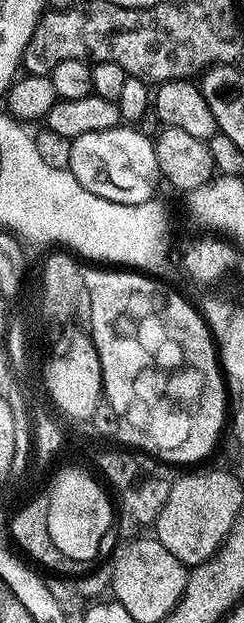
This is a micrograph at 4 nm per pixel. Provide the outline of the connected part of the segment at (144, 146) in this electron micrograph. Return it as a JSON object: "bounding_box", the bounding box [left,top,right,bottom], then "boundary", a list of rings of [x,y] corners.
{"bounding_box":[69,125,161,205],"boundary":[[[131,125],[101,129],[101,133],[81,133],[81,137],[71,140],[69,161],[69,170],[81,186],[114,203],[137,205],[149,201],[156,194],[155,182],[161,179],[152,136],[142,135]]]}

